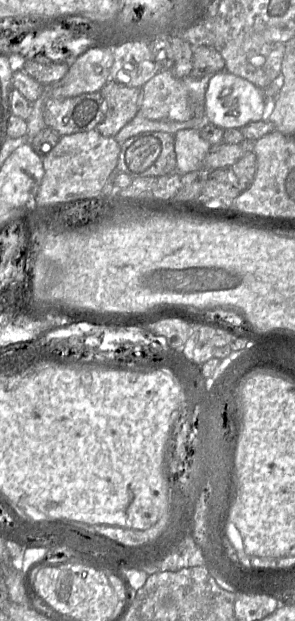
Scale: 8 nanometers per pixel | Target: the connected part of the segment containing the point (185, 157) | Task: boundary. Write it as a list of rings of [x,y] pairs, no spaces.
[[[182,129],[174,134],[176,172],[186,174],[204,167],[204,159],[211,145],[204,140],[198,129]]]

